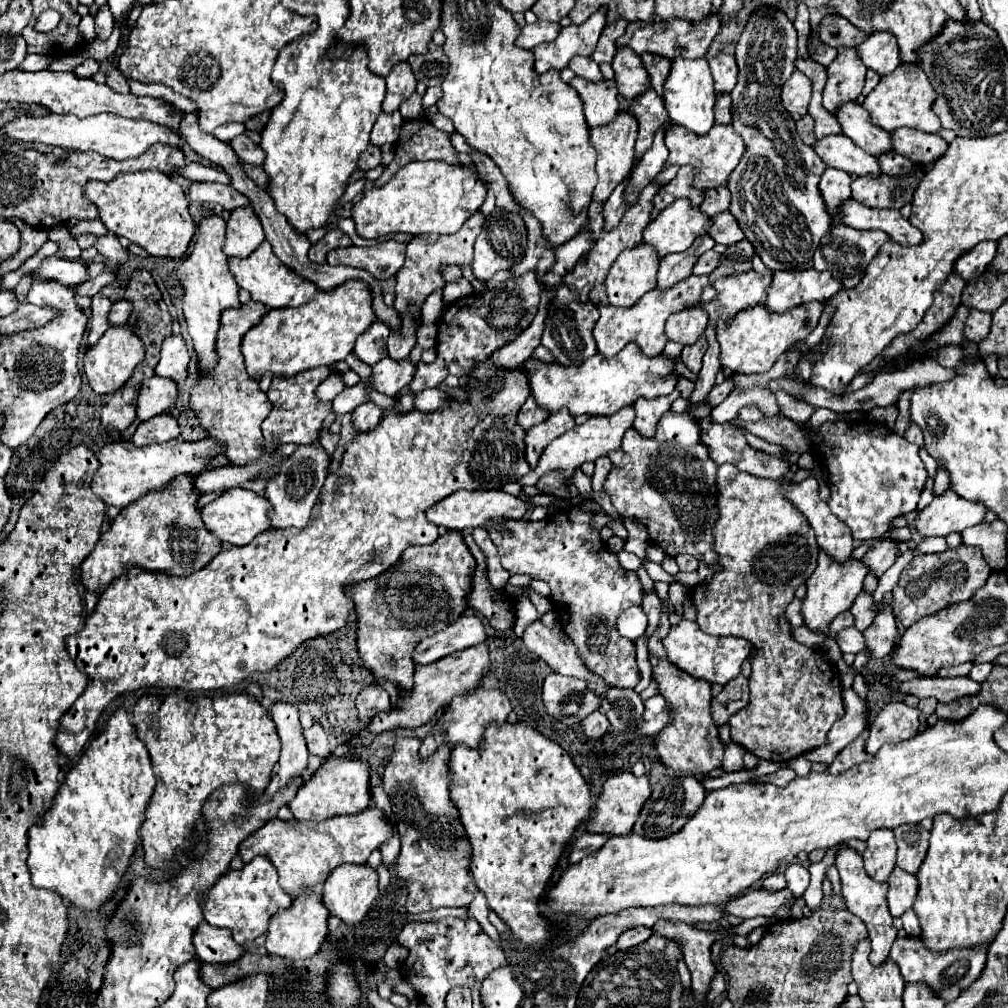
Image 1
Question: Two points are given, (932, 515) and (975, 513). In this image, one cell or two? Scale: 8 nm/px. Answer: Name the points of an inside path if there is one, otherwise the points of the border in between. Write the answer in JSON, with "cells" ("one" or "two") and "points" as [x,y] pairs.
{"cells":"one","points":[[953,513]]}

